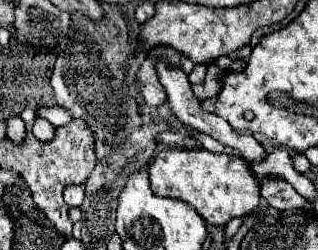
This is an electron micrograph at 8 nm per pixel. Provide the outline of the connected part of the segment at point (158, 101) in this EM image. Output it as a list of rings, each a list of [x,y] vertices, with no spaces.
[[[145,60],[141,64],[141,70],[137,74],[137,82],[139,82],[139,90],[141,90],[147,106],[157,108],[167,100],[165,88],[161,86],[161,82],[157,78],[157,70],[155,70],[155,64],[151,60]]]

